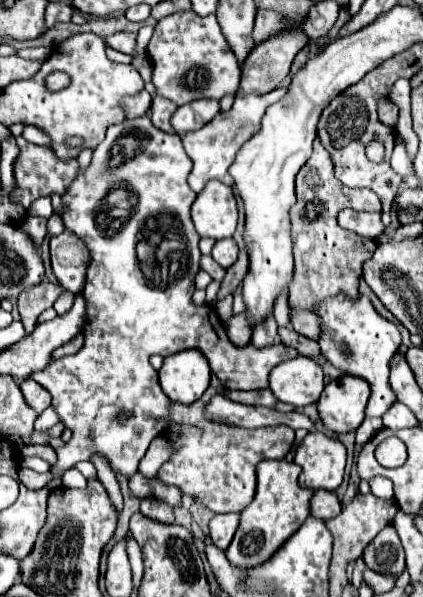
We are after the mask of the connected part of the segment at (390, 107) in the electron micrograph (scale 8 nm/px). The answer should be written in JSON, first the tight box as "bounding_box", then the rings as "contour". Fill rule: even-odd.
{"bounding_box":[379,99,397,127],"contour":[[[383,99],[379,117],[381,117],[381,123],[385,123],[389,127],[395,127],[397,125],[397,105],[393,101],[389,101],[389,99]]]}

